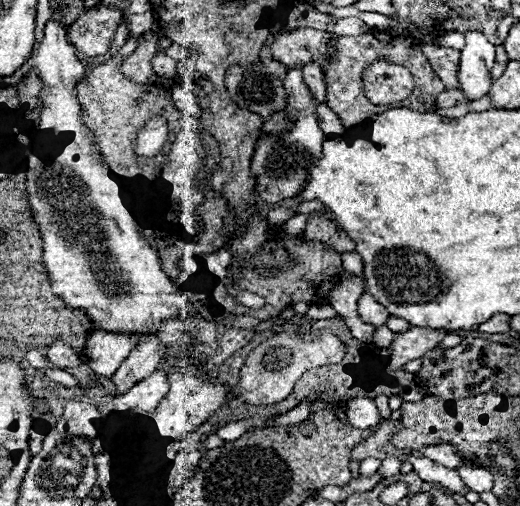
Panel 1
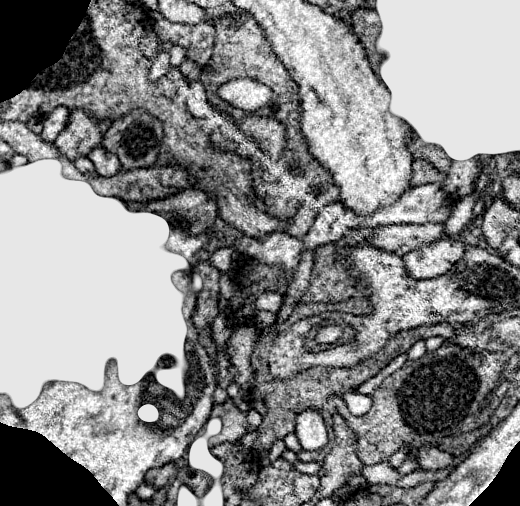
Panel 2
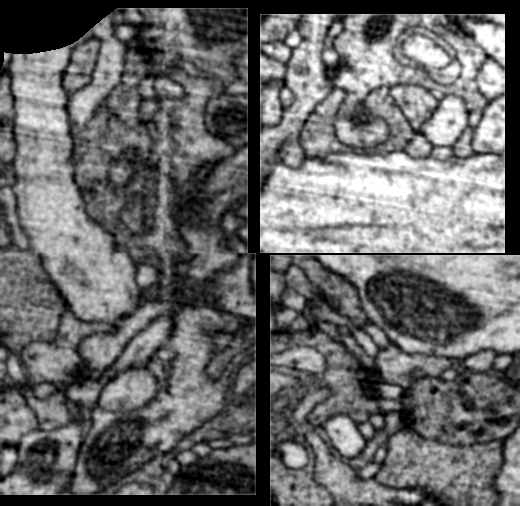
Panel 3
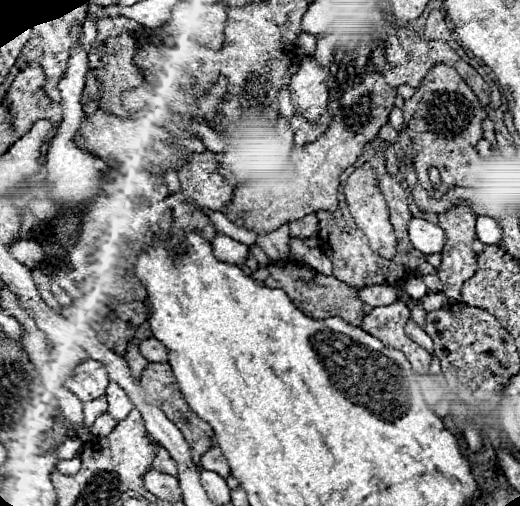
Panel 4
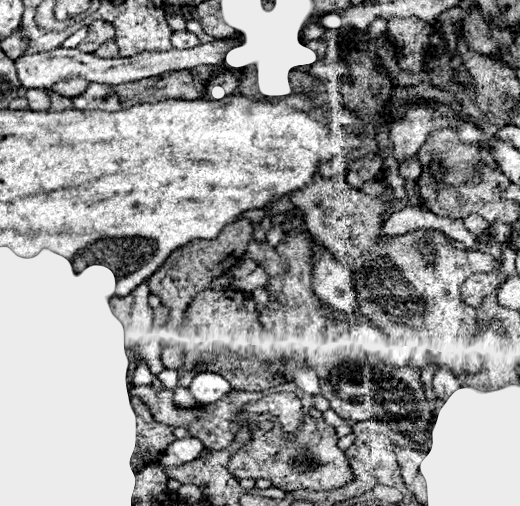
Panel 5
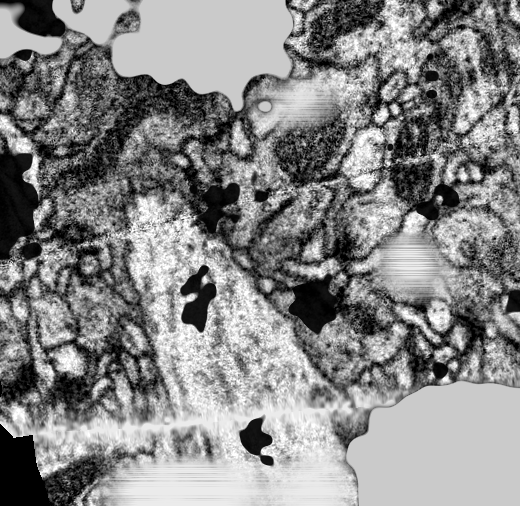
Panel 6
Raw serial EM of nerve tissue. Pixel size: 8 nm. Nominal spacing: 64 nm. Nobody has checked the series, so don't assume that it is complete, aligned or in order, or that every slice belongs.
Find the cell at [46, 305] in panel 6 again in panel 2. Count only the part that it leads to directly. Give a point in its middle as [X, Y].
[83, 133]

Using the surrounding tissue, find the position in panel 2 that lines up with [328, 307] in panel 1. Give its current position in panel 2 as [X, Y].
[255, 340]

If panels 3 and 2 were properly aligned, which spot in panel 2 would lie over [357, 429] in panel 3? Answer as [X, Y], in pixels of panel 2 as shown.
[297, 429]

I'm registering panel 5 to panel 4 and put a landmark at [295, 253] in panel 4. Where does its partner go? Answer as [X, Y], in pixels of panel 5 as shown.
[239, 263]

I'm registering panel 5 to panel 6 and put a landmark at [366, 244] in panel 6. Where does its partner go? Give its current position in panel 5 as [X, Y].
[280, 328]

